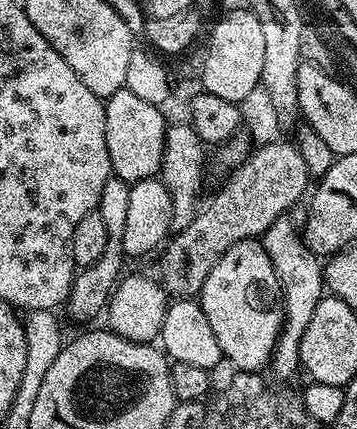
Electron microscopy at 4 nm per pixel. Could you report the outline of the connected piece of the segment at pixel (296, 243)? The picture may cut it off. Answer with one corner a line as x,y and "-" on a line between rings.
277,225
271,227
262,237
262,242
270,261
274,265
276,281
280,284
280,295
284,308
284,323
280,326
280,335
272,349
270,371
280,379
292,379
296,371
301,370
300,346
306,333
306,325
310,325
310,317
314,317
314,309
318,309
318,301
326,294
324,268
321,256
315,255
306,244
304,236
292,227

